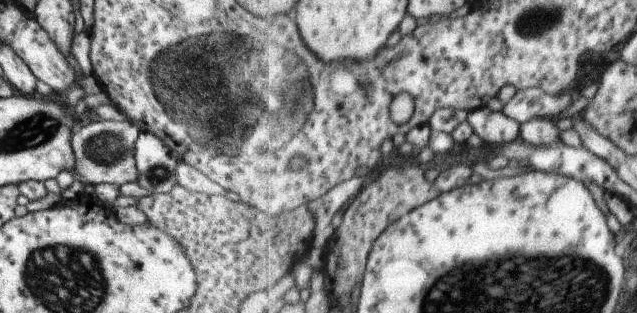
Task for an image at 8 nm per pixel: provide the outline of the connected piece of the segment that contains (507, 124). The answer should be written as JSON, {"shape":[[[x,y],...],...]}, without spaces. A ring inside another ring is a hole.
{"shape":[[[489,106],[472,110],[467,114],[475,133],[486,143],[507,144],[521,139],[521,123],[509,118],[503,111],[497,112]]]}

